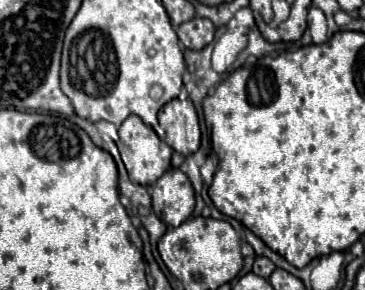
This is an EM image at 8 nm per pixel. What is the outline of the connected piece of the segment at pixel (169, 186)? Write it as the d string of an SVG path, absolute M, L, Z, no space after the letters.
M170 168L154 184L152 208L166 226L174 226L174 228L192 216L194 188L182 170Z

